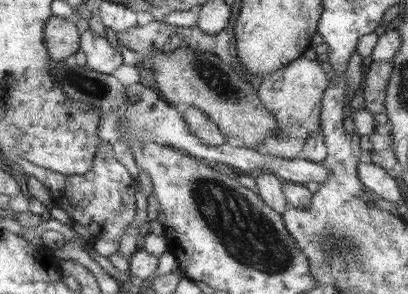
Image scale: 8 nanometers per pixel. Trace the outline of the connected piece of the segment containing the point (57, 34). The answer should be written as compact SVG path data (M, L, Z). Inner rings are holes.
M50 17L44 26L44 45L49 58L56 62L65 60L80 49L80 32L71 19Z

